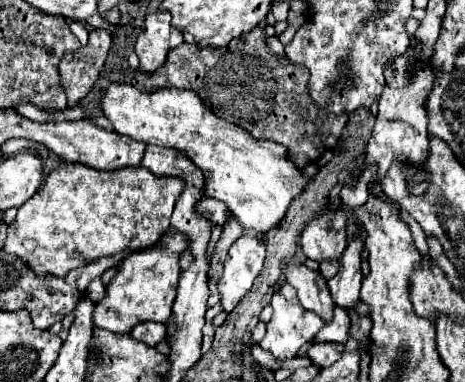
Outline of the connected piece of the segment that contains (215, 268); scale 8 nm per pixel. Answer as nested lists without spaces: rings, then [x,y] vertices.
[[[234,216],[230,218],[230,224],[226,224],[224,226],[224,230],[222,230],[222,236],[218,238],[218,242],[216,242],[216,248],[214,248],[214,254],[212,254],[212,260],[210,260],[210,276],[208,276],[208,286],[210,286],[210,298],[208,298],[208,306],[214,306],[214,304],[218,304],[218,288],[216,288],[216,282],[218,282],[218,278],[216,276],[220,276],[220,272],[222,272],[222,262],[224,262],[224,258],[226,258],[226,252],[228,252],[228,248],[242,236],[242,226],[238,224],[238,220],[234,220]]]

